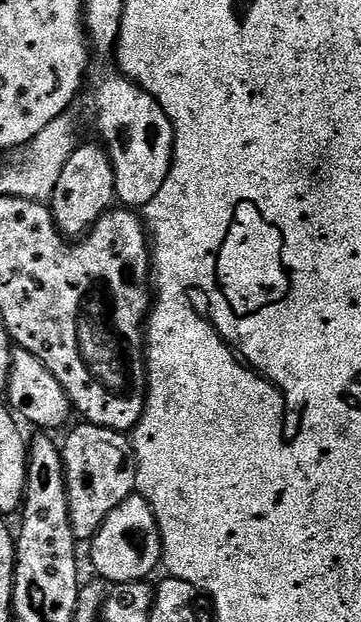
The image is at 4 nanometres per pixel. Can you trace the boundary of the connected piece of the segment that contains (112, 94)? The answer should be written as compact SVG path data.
M114 76L100 83L95 93L95 113L99 116L99 133L104 137L102 140L111 154L111 164L115 167L116 198L124 206L139 211L149 203L149 199L153 199L153 195L157 195L157 191L161 191L169 175L171 159L175 156L175 132L153 95L149 95L141 86L134 85L127 77Z

